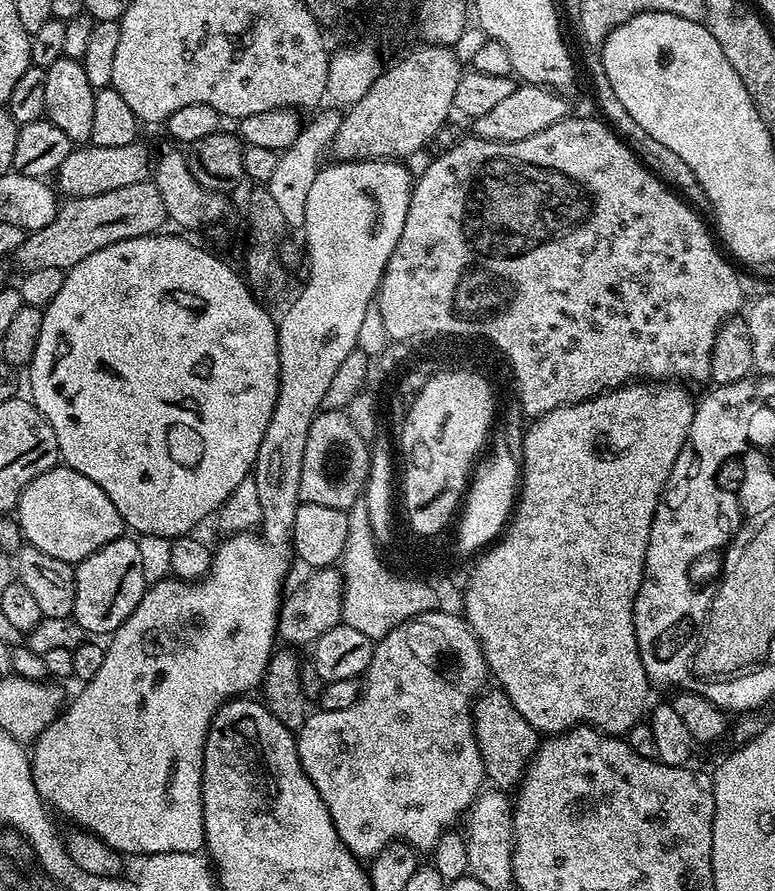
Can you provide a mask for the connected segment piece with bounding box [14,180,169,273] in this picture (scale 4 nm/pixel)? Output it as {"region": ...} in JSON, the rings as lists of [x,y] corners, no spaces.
{"region":[[[148,180],[138,182],[134,186],[118,186],[118,190],[106,190],[106,194],[78,196],[64,203],[59,205],[56,217],[45,228],[29,231],[22,246],[18,246],[14,253],[14,259],[24,267],[25,273],[33,272],[39,268],[67,270],[78,262],[82,262],[82,258],[94,254],[94,250],[100,250],[114,242],[122,242],[126,238],[157,235],[163,229],[160,227],[169,223],[166,202],[162,200],[162,194],[157,190],[155,183]]]}

